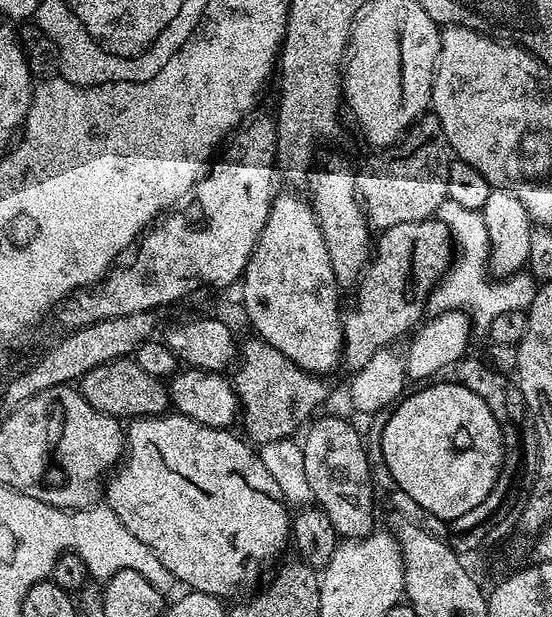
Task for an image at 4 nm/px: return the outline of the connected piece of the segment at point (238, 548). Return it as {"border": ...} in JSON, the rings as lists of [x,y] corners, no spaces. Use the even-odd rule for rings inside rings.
{"border":[[[178,413],[150,415],[144,419],[130,420],[125,431],[125,454],[118,464],[117,470],[105,483],[106,506],[110,507],[113,513],[117,513],[121,525],[125,525],[125,529],[129,529],[129,533],[133,533],[133,537],[137,537],[137,541],[141,541],[141,545],[149,545],[149,549],[153,549],[153,553],[157,553],[157,561],[161,561],[161,565],[165,565],[165,569],[169,569],[172,580],[179,582],[180,579],[185,585],[184,588],[215,595],[222,601],[229,600],[230,595],[240,594],[239,596],[242,596],[244,593],[250,592],[260,582],[258,579],[262,577],[263,570],[286,549],[287,545],[289,547],[289,540],[292,538],[293,515],[281,489],[277,487],[277,482],[273,481],[272,474],[262,465],[258,450],[246,438],[238,439],[234,435],[235,433],[231,429],[201,425]]]}

